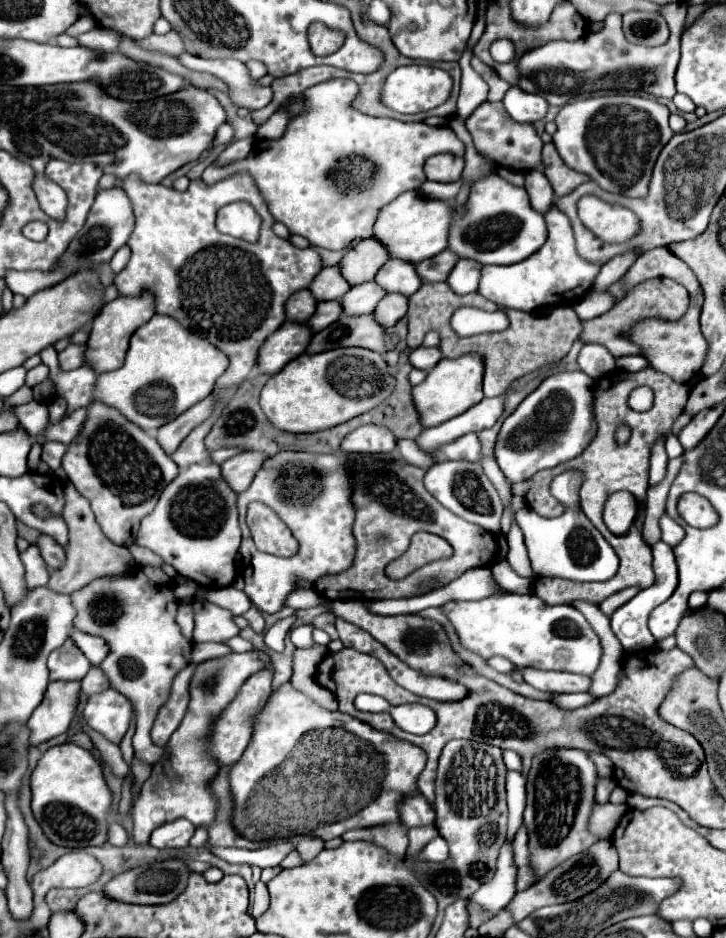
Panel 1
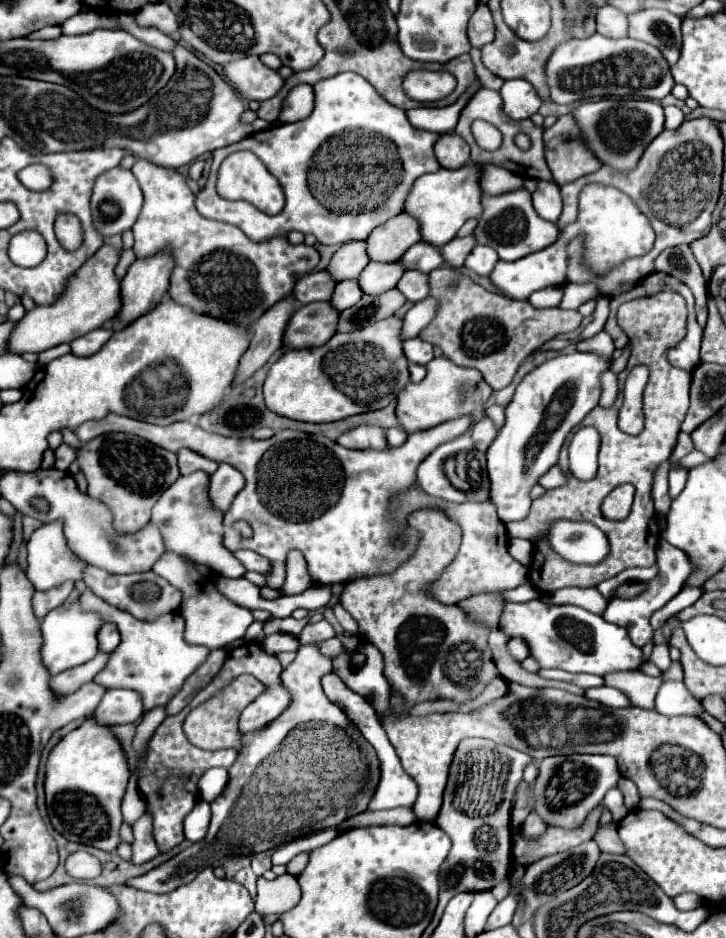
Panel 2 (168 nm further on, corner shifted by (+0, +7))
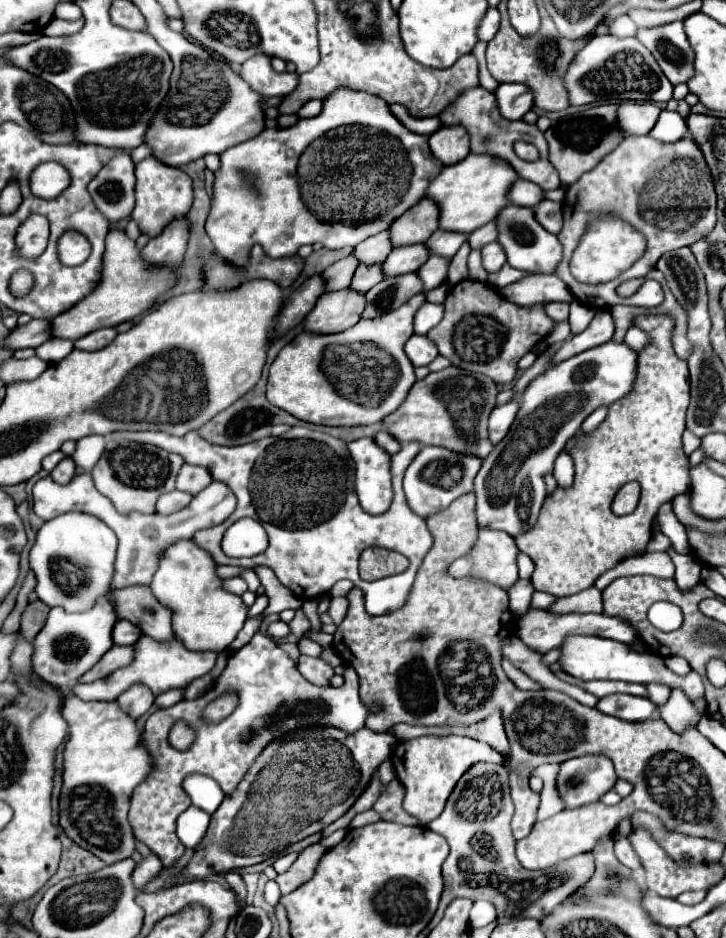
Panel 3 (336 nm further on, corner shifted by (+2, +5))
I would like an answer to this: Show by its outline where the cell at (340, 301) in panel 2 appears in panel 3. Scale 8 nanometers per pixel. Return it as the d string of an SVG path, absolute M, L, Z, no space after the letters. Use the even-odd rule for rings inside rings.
M380 265L358 267L356 273L354 273L354 279L350 283L350 289L358 291L358 293L366 293L370 287L380 283L382 279L384 279L384 275L380 275Z

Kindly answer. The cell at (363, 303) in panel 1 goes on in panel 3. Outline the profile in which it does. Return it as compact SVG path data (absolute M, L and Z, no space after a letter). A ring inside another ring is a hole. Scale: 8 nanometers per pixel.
M422 245L412 247L398 247L392 249L392 253L382 263L384 277L398 277L406 273L418 271L428 261L428 251L424 251Z

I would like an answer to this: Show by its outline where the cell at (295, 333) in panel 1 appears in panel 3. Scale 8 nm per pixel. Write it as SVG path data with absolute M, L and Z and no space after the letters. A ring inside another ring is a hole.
M352 289L344 291L332 291L332 293L322 293L320 299L316 301L314 309L306 315L304 319L304 331L308 333L318 333L318 335L330 335L330 333L340 333L344 329L350 329L360 321L360 311L364 309L364 295L356 293Z

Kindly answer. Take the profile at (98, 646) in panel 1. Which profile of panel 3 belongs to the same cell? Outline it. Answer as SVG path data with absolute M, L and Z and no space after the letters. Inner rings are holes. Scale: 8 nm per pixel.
M118 621L112 631L112 641L114 641L114 645L134 645L136 637L140 637L140 633L142 631L136 625L132 625L130 621Z

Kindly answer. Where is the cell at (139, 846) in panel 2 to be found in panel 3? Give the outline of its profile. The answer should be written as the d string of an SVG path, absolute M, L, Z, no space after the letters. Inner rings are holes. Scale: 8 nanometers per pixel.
M150 853L148 857L142 857L142 861L136 863L136 869L132 873L132 881L136 889L142 889L154 875L158 875L160 869L162 869L162 863L154 853Z

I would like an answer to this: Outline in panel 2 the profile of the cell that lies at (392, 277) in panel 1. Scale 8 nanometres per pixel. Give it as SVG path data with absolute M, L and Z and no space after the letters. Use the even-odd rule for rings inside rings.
M418 241L416 245L412 245L402 257L400 257L402 265L406 269L416 269L422 273L430 273L438 267L444 265L442 261L442 253L438 247L426 243L426 241Z

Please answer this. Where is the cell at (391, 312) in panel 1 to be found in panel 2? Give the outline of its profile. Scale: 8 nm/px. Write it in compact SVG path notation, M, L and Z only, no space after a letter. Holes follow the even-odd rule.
M406 271L406 273L402 275L402 279L398 281L396 287L398 287L398 289L402 291L402 295L404 295L408 301L412 301L412 303L426 299L428 293L430 293L428 275L426 275L426 273L418 273L418 271Z

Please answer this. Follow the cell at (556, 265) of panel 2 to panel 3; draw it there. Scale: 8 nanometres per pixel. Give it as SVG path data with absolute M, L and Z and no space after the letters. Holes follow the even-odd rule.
M506 263L500 271L488 275L488 285L492 285L494 289L502 289L502 287L506 287L506 285L510 285L510 283L516 283L516 281L524 279L526 275L528 275L526 271L514 269L514 267L510 267L510 265Z

